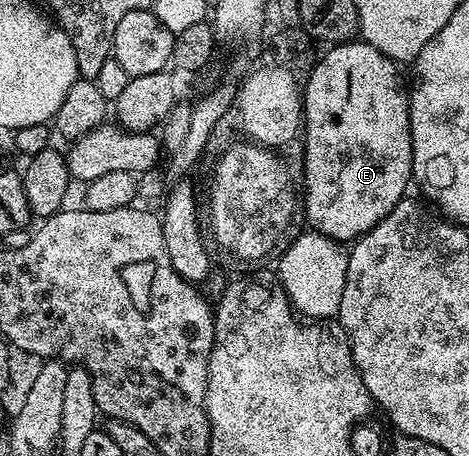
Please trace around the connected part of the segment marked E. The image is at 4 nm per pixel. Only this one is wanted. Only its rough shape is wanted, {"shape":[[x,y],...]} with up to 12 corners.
{"shape":[[341,43],[307,79],[312,230],[354,242],[412,180],[395,61]]}

